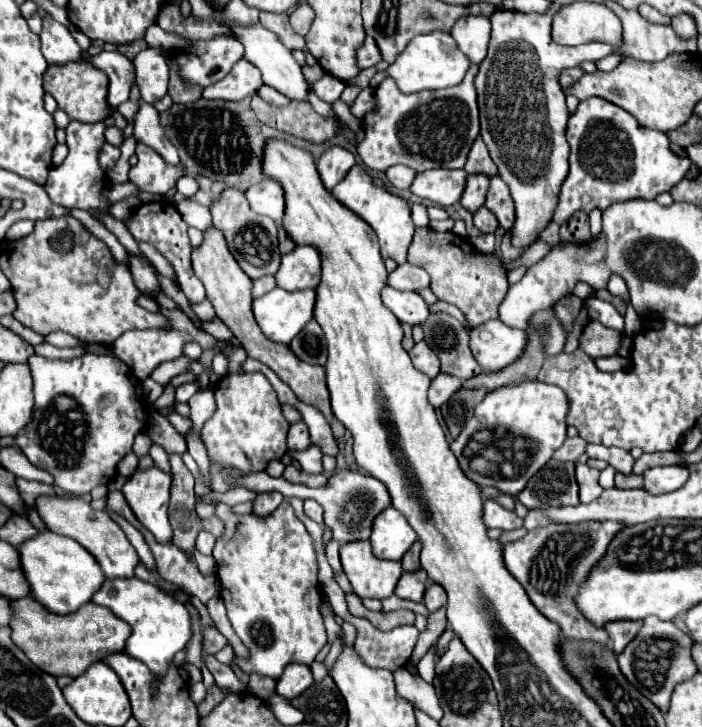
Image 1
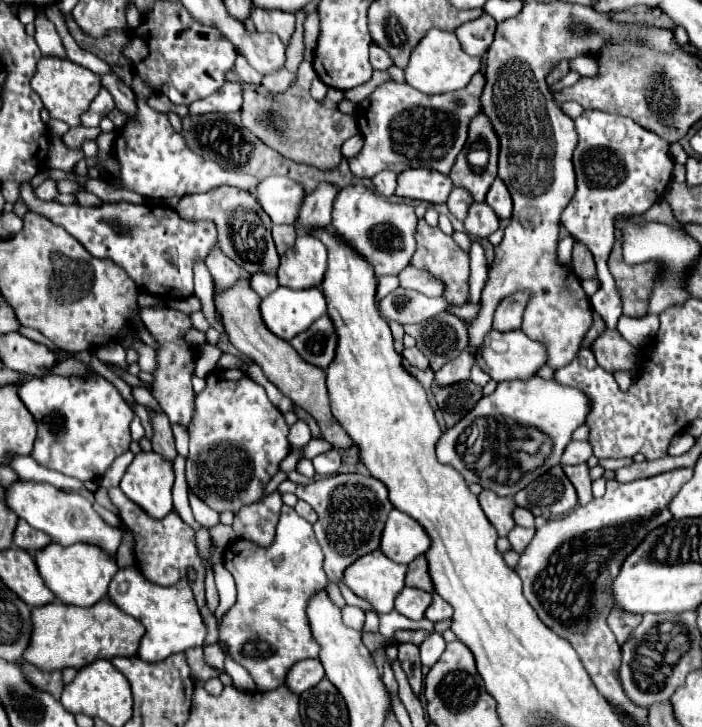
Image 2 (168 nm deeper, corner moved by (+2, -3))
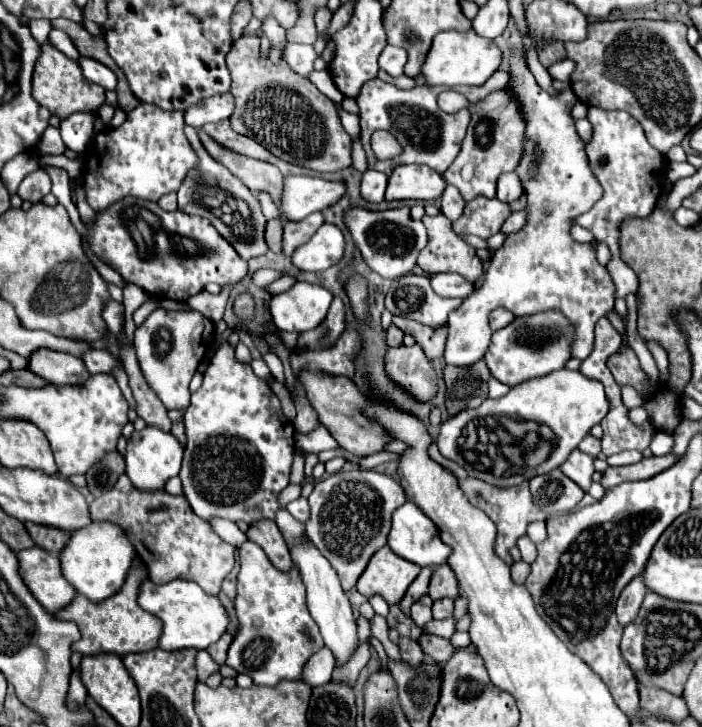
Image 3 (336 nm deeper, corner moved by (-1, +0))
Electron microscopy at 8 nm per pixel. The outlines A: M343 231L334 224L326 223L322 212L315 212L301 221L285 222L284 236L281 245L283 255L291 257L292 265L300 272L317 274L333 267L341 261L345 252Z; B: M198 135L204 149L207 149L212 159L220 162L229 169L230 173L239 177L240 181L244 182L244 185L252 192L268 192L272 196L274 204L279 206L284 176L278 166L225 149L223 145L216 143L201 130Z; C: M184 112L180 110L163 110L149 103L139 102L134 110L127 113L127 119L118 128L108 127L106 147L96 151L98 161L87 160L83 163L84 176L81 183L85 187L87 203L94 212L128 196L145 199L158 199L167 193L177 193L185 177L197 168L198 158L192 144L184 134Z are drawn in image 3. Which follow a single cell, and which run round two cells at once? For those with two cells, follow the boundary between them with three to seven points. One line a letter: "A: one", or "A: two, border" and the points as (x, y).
A: two, border (324, 221), (311, 237), (301, 244), (291, 256)
B: one
C: one

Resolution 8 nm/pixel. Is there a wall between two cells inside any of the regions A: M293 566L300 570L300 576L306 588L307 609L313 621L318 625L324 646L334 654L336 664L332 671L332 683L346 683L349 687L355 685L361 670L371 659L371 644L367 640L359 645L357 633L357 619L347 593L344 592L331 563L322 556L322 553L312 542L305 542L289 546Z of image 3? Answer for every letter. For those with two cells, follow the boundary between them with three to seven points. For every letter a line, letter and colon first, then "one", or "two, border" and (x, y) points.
A: two, border (359, 645), (342, 666), (339, 668), (335, 667)

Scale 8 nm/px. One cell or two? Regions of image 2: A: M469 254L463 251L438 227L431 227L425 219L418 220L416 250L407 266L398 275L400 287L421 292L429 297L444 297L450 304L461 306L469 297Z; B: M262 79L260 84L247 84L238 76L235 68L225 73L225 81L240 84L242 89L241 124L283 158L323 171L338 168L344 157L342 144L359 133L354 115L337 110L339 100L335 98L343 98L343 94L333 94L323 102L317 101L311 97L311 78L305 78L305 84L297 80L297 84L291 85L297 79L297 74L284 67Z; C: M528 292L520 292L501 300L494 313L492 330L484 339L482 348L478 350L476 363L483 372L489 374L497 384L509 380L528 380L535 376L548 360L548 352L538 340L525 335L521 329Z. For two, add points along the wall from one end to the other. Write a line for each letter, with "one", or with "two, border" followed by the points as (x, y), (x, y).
A: two, border (410, 265), (425, 269), (434, 275), (445, 287), (444, 296)
B: two, border (260, 84), (262, 83), (270, 91), (274, 92), (283, 91), (289, 85), (292, 85)
C: two, border (520, 328), (508, 331), (492, 329)

